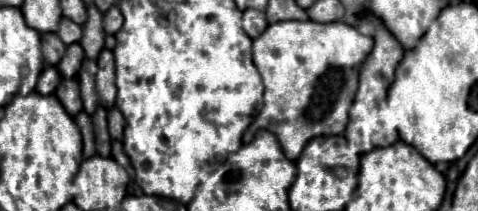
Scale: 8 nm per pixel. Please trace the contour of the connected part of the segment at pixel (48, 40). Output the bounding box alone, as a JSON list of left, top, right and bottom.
[42,34,66,66]

